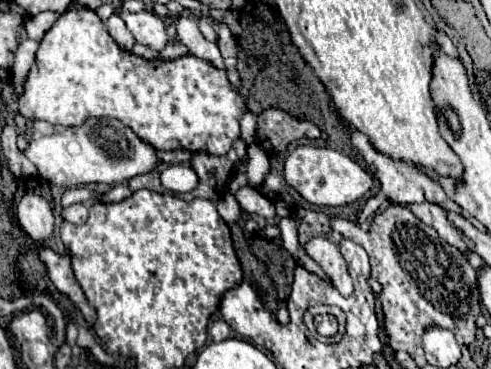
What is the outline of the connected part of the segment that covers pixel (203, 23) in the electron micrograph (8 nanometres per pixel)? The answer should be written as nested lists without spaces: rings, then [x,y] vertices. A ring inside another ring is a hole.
[[[202,17],[202,19],[198,19],[197,24],[201,33],[204,35],[204,37],[207,40],[214,43],[217,42],[217,34],[215,31],[215,25],[211,19]]]

